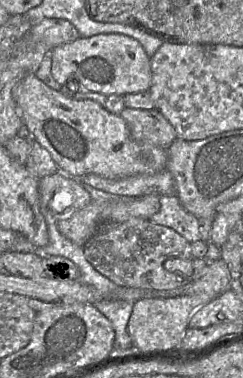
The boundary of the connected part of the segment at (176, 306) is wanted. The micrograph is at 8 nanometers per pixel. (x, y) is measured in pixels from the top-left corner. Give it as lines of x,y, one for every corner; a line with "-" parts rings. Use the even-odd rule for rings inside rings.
206,294
181,296
174,298
145,298
133,304
133,310
127,325
127,332
136,350
151,351
179,347
191,315
200,307
216,297

